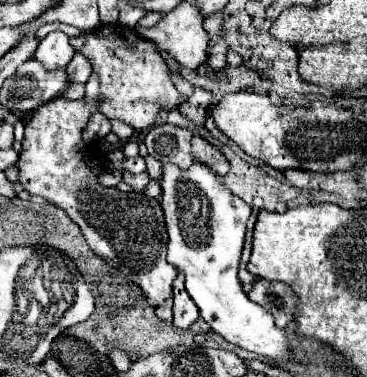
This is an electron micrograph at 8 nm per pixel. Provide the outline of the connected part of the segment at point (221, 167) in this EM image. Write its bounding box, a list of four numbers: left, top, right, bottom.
[193,137,229,177]

